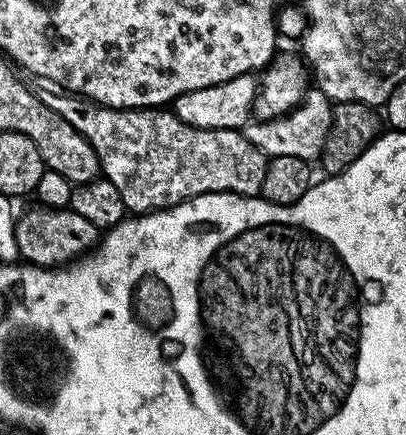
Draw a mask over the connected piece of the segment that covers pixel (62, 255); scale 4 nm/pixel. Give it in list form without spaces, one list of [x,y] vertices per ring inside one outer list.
[[[35,206],[29,212],[19,213],[16,222],[16,245],[20,251],[19,259],[21,261],[34,264],[38,268],[55,268],[57,266],[67,266],[73,260],[89,253],[93,248],[97,247],[98,241],[101,239],[102,232],[94,226],[94,222],[82,218],[82,214],[73,212],[71,207],[50,208],[43,206]]]

